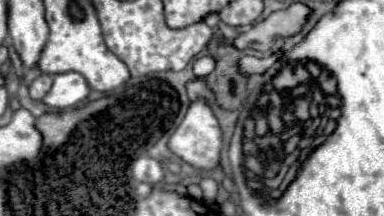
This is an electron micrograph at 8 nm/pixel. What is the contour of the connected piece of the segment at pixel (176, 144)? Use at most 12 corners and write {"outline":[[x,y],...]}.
{"outline":[[194,101],[168,141],[198,169],[220,161],[222,131]]}

